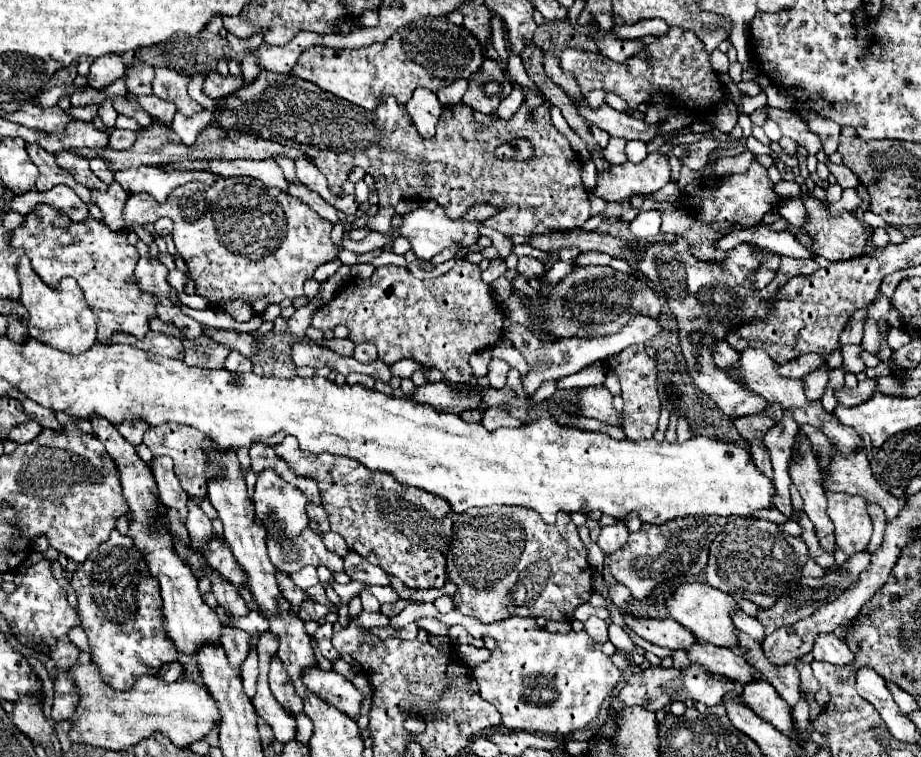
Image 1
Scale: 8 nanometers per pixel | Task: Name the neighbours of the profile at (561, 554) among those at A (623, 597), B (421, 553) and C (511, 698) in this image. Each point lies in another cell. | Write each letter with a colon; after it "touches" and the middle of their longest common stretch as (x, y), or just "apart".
A: apart
B: touches (448, 548)
C: touches (495, 621)

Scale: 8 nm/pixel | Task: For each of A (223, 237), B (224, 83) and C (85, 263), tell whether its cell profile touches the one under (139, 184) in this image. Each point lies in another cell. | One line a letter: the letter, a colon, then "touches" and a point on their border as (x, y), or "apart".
A: touches (187, 182)
B: apart
C: apart

